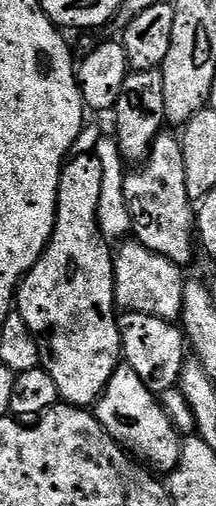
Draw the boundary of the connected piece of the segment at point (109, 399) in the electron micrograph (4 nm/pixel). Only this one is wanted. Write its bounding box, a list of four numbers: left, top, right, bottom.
[94,364,184,472]

